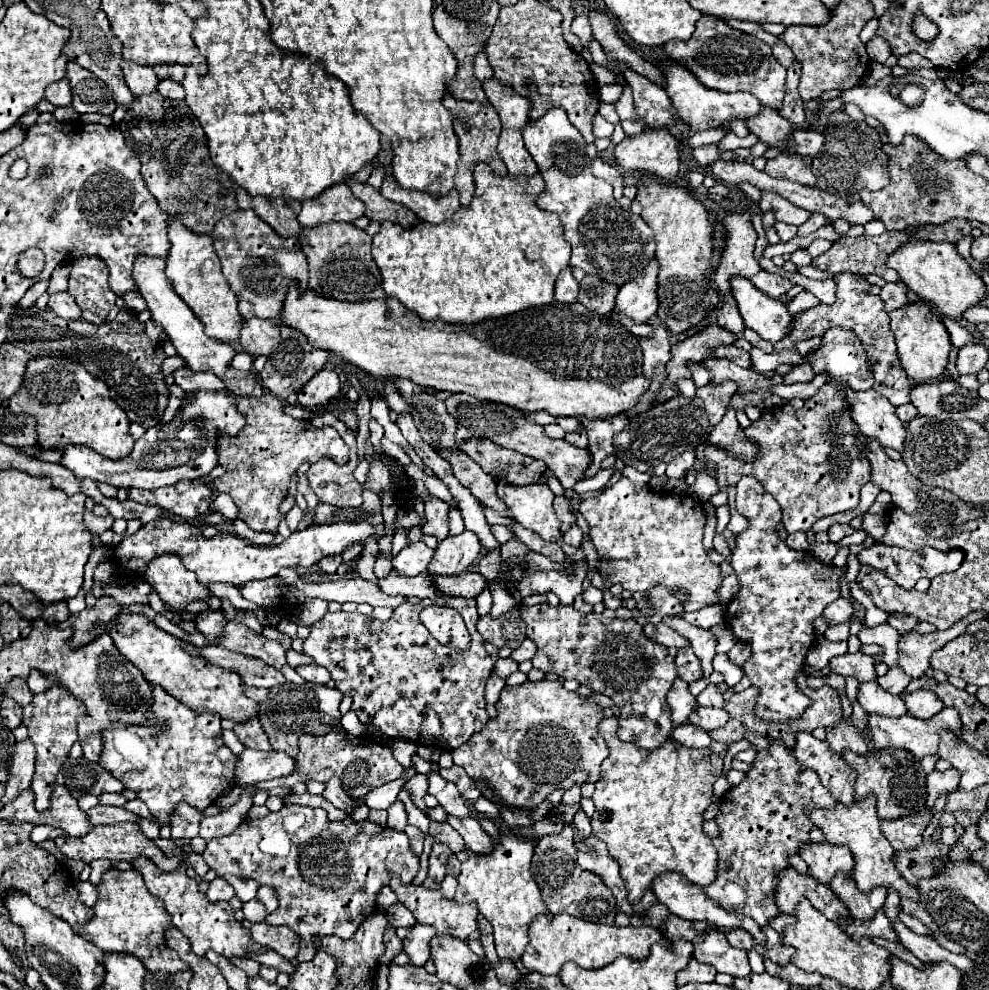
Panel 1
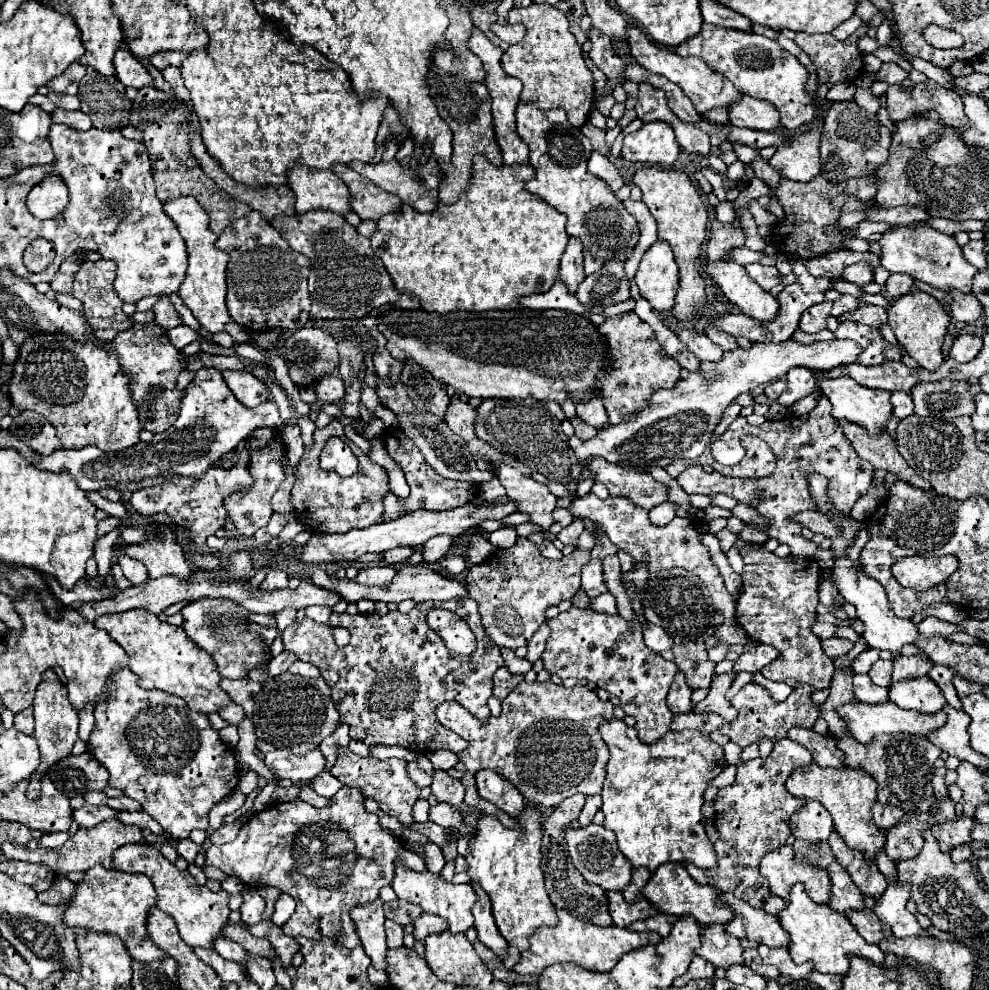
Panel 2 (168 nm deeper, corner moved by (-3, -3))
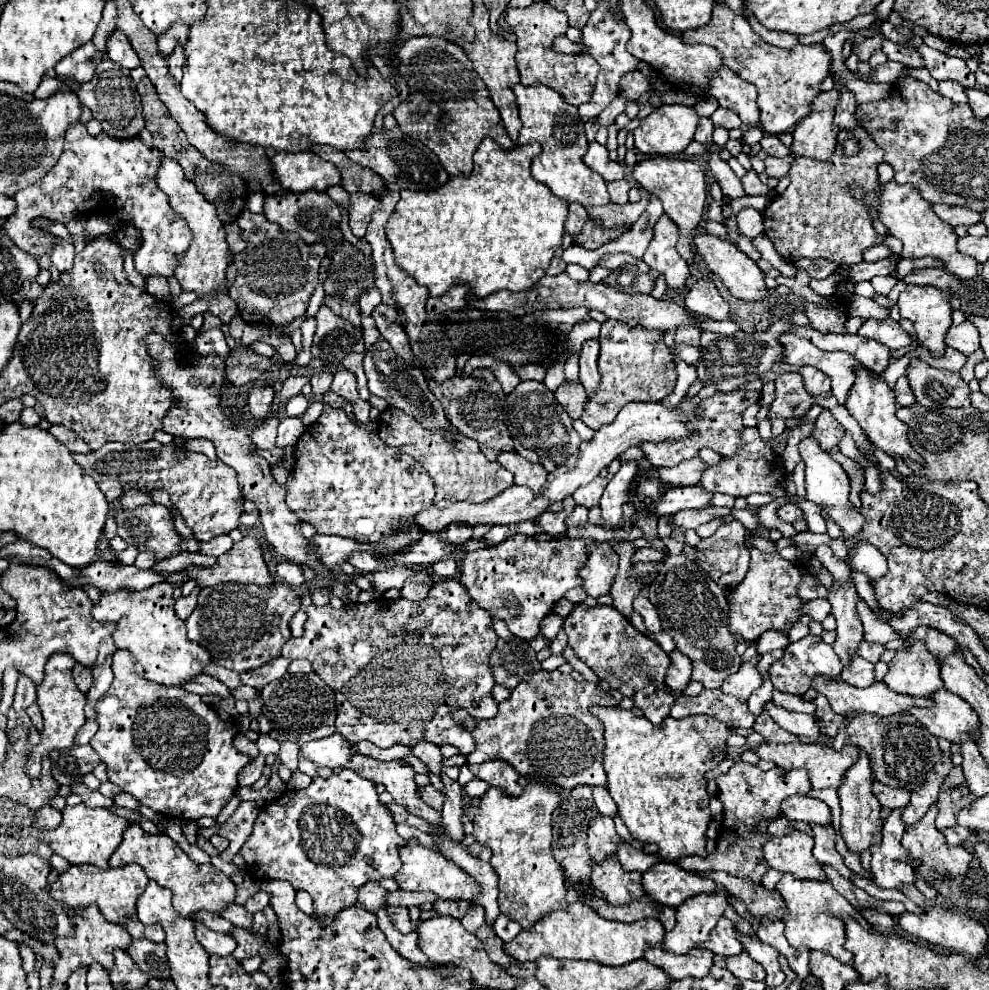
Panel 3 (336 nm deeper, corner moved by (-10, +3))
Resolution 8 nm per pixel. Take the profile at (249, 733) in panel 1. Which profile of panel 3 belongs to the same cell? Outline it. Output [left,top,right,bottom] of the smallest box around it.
[181,674,229,698]

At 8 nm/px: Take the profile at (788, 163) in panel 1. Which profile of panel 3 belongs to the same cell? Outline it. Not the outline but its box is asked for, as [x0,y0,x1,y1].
[791,88,839,160]

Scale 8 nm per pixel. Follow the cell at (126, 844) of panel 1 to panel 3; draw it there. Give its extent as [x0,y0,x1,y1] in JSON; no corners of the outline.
[39,804,129,868]

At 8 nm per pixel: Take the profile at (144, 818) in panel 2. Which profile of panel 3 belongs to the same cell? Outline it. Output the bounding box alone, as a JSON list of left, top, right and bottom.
[113,792,139,810]

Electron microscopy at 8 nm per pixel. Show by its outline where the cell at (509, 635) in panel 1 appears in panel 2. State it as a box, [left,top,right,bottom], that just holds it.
[466,538,590,650]

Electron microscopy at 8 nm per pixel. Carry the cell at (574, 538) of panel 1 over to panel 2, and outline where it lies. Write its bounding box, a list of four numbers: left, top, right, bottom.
[558,518,584,544]

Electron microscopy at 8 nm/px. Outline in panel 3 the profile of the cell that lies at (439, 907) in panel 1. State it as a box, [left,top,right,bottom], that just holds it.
[395,838,479,900]

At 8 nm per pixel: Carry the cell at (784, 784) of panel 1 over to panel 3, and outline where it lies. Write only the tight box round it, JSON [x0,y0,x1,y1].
[707,762,811,882]

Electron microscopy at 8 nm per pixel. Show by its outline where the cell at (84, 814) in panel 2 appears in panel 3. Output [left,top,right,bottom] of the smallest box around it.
[71,784,113,808]

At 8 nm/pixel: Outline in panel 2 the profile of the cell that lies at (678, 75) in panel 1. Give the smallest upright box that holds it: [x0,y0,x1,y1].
[628,24,744,114]

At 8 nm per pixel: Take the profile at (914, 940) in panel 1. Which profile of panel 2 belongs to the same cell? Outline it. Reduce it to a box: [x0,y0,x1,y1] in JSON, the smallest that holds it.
[876,884,930,938]

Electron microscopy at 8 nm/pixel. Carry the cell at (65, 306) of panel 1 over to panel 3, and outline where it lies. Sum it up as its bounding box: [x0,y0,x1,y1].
[51,238,75,272]

